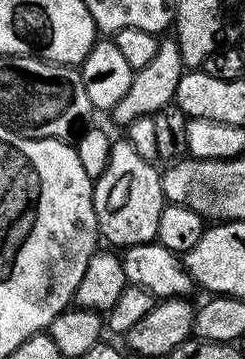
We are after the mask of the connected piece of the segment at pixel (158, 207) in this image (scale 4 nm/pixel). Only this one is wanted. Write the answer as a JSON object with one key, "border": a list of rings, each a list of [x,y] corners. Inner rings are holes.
{"border":[[[126,139],[112,142],[112,154],[106,163],[106,171],[95,178],[92,187],[94,199],[94,215],[100,228],[100,236],[112,245],[120,245],[121,250],[129,249],[142,243],[156,241],[158,235],[158,218],[166,204],[162,183],[161,170],[155,169],[153,162],[142,159],[138,151]]]}

